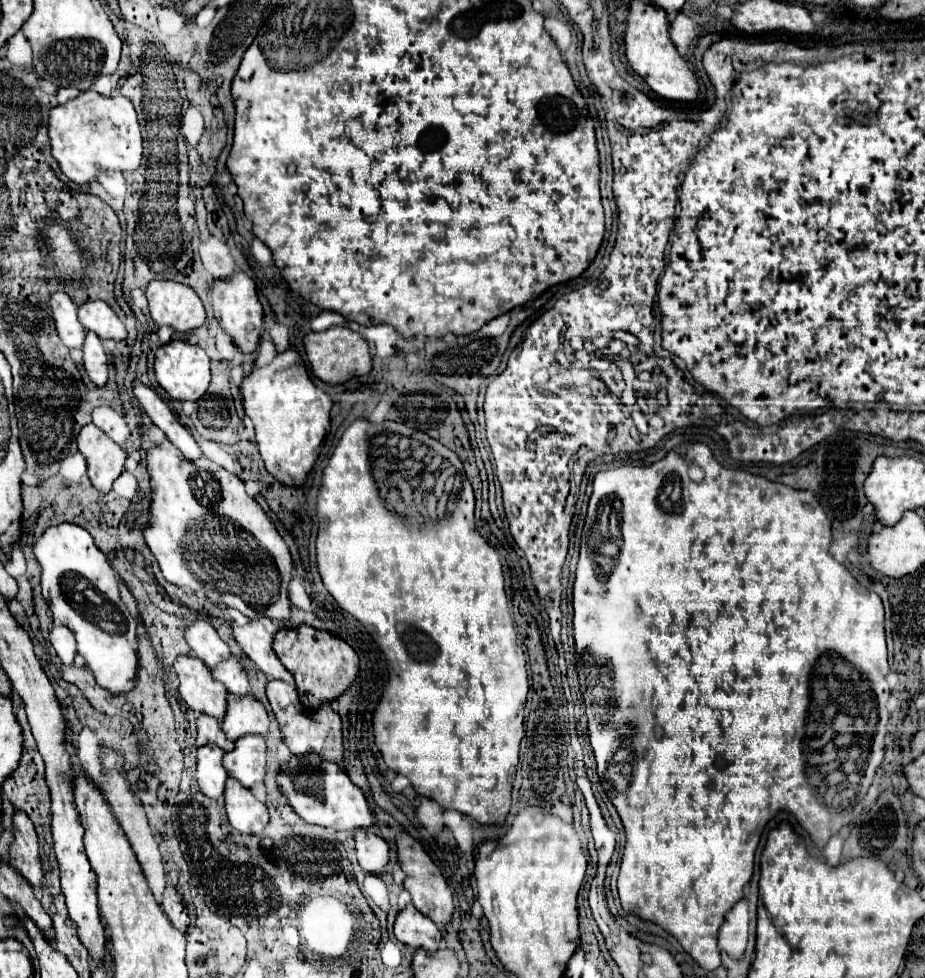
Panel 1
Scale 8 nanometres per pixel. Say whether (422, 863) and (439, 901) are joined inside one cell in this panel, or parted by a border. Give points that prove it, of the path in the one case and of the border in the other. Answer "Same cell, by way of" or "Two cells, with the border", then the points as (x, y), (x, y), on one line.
Same cell, by way of (427, 883)

